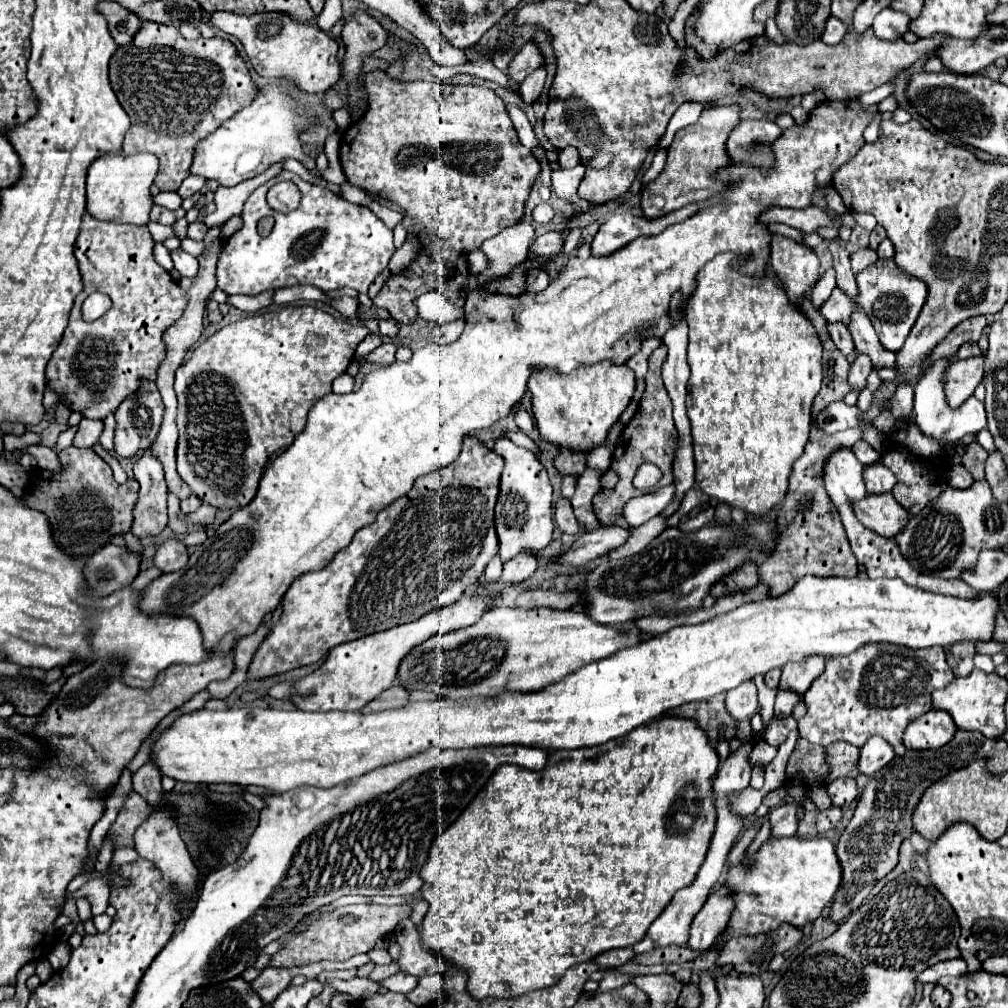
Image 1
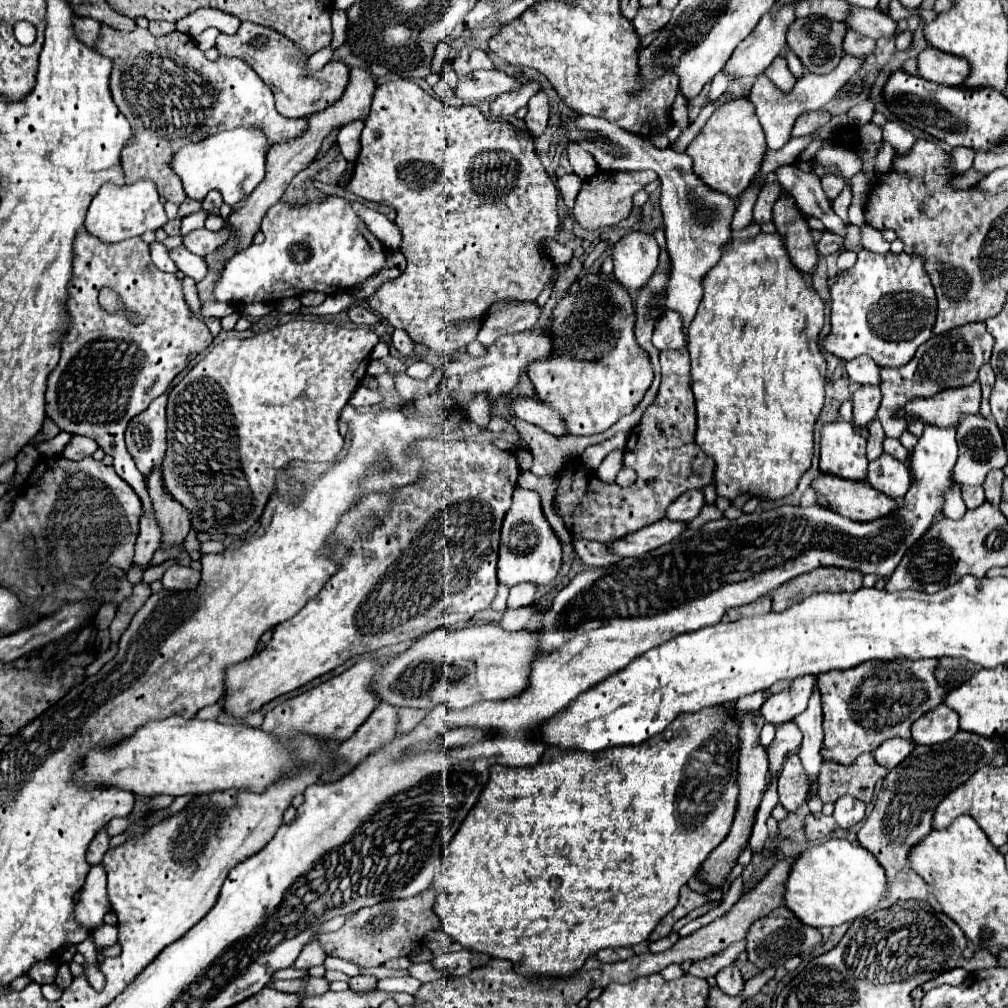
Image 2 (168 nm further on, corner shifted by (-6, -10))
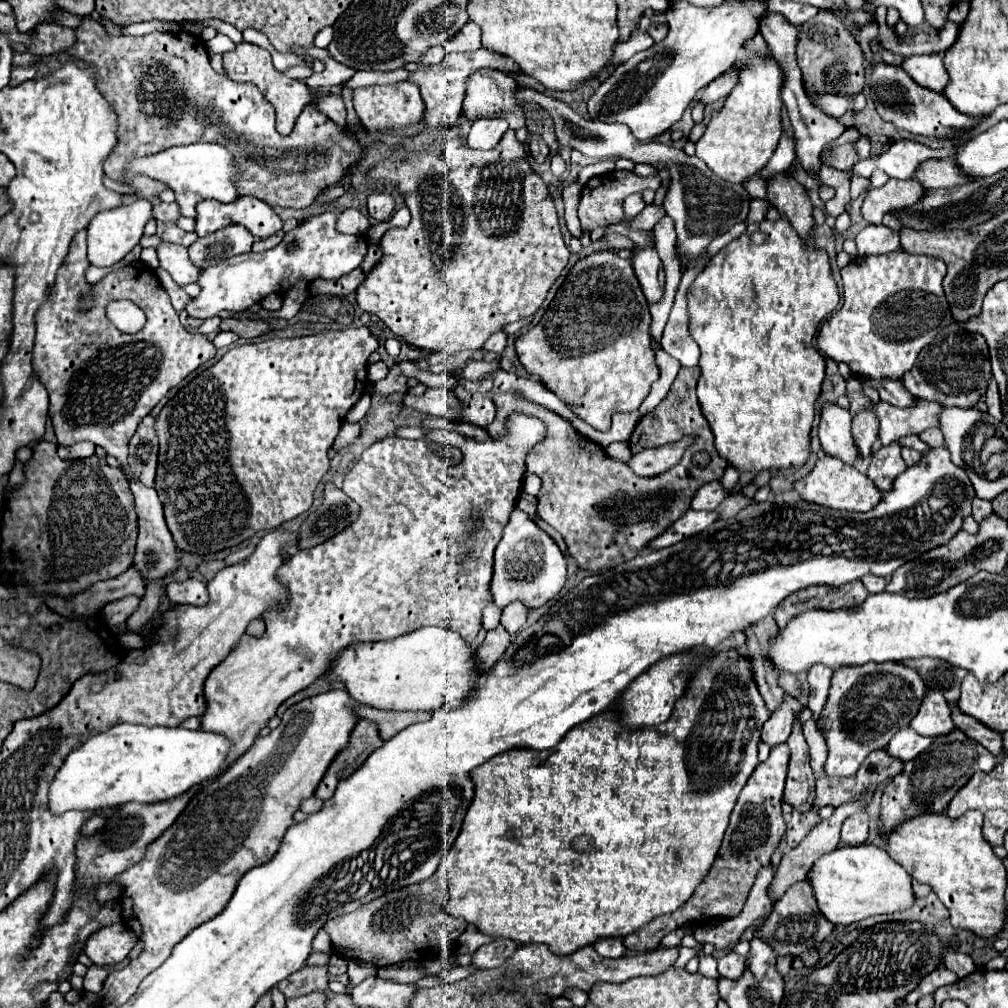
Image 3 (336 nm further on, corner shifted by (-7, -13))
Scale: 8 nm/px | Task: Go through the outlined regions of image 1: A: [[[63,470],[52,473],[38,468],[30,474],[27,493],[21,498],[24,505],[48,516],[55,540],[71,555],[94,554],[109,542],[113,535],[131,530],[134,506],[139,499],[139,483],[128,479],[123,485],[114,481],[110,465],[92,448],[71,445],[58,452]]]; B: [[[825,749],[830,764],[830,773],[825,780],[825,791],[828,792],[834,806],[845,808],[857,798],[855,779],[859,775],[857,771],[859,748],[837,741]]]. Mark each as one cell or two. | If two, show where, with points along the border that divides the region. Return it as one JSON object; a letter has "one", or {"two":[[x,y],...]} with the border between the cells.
{"A":"one","B":{"two":[[854,780],[850,777],[842,776],[825,782]]}}

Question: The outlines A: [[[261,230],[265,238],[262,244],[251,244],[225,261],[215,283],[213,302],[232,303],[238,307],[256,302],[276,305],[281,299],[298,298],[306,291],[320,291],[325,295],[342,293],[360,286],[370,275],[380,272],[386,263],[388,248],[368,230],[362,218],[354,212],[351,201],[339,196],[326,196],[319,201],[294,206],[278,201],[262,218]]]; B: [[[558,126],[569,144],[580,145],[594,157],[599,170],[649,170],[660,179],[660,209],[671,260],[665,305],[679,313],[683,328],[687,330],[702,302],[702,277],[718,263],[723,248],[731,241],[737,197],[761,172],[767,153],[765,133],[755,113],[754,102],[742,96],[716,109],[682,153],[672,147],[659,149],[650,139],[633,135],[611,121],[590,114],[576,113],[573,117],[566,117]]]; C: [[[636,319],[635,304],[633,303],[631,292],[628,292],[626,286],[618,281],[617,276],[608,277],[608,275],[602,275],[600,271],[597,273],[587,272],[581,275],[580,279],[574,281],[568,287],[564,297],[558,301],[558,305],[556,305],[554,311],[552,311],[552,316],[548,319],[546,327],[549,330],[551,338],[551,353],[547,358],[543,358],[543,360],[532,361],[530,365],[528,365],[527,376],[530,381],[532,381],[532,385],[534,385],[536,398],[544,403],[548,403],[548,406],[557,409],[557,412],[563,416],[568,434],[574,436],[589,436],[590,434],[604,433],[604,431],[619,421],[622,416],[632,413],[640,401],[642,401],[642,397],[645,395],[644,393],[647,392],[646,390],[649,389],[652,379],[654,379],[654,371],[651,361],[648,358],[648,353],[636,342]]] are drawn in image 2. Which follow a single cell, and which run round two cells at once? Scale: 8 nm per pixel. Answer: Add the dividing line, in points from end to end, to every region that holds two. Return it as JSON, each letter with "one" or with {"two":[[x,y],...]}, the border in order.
{"A":"one","B":{"two":[[685,151],[692,159],[693,170],[711,188],[736,198]]},"C":"one"}

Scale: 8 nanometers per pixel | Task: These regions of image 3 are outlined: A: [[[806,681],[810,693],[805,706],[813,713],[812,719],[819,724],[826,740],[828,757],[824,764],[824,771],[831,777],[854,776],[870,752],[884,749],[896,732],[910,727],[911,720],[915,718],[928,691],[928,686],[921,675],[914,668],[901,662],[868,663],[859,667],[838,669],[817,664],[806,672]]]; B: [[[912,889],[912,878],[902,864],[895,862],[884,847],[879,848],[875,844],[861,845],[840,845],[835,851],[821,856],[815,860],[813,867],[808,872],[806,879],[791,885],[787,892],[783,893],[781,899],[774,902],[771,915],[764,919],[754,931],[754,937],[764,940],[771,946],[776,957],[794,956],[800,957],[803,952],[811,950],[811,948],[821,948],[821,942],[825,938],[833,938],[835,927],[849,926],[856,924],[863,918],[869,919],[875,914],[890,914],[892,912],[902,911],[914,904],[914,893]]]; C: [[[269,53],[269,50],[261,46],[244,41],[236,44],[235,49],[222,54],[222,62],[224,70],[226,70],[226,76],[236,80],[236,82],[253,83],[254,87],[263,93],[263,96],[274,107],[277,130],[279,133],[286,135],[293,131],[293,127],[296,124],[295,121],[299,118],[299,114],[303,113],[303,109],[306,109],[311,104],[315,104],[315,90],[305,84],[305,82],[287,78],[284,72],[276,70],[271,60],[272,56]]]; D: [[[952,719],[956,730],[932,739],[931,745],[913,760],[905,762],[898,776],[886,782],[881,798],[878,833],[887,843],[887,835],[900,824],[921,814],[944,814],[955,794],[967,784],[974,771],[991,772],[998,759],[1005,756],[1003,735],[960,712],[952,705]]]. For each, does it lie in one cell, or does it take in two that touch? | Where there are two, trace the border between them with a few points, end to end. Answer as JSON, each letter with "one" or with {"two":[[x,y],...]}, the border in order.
{"A":{"two":[[834,669],[829,682],[827,699],[818,717],[818,722]]},"B":{"two":[[806,879],[812,889],[818,909],[835,926]]},"C":"one","D":{"two":[[956,730],[958,729],[977,740],[997,759]]}}

